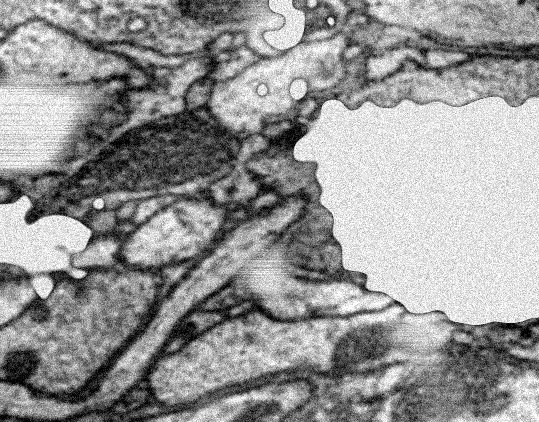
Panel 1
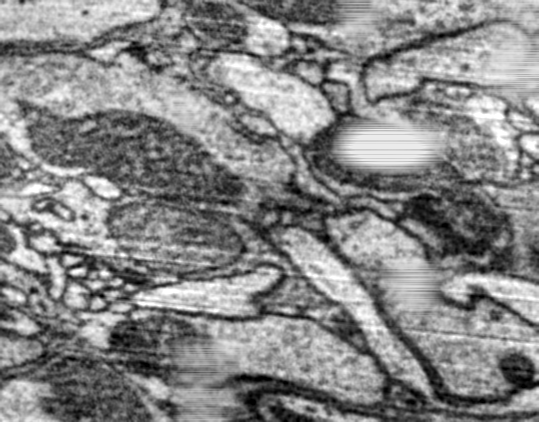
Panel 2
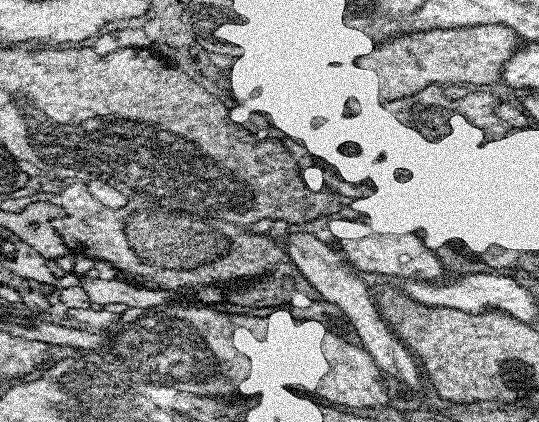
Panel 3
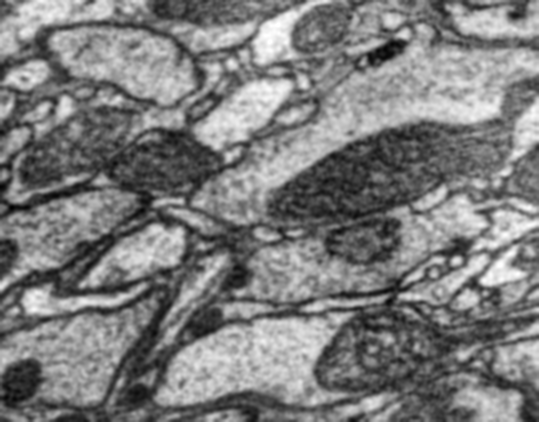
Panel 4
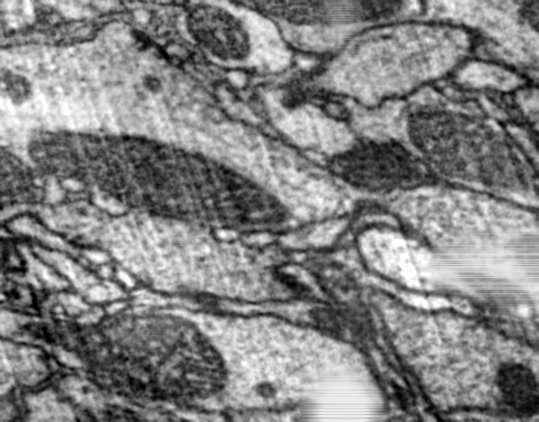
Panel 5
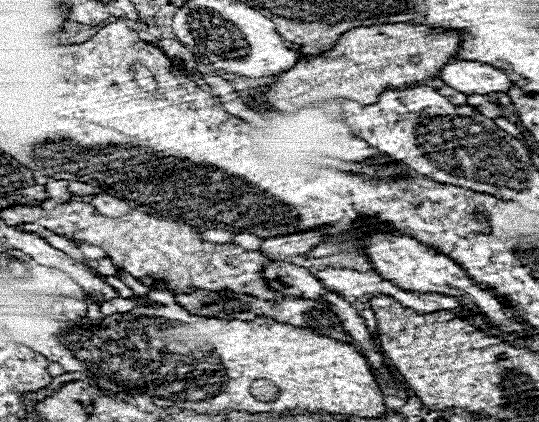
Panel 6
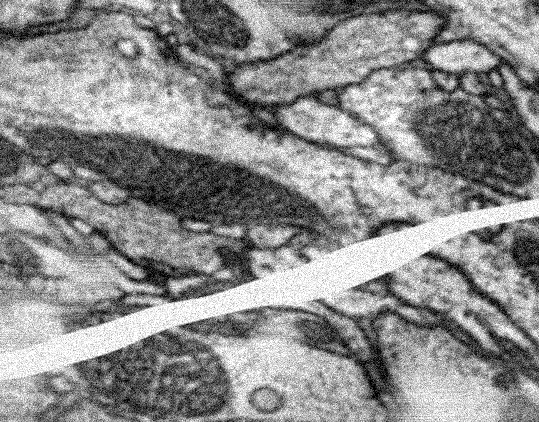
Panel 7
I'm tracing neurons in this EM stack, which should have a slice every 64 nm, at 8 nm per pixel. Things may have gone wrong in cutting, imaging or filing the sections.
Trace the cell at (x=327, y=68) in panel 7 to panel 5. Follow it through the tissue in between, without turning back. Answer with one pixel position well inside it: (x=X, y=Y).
(x=383, y=62)

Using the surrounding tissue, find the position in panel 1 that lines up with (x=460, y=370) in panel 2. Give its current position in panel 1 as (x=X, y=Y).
(x=78, y=370)

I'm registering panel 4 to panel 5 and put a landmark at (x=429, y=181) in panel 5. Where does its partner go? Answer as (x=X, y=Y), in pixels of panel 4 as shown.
(x=109, y=181)

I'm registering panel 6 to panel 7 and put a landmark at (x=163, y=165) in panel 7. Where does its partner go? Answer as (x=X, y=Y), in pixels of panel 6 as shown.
(x=166, y=179)

